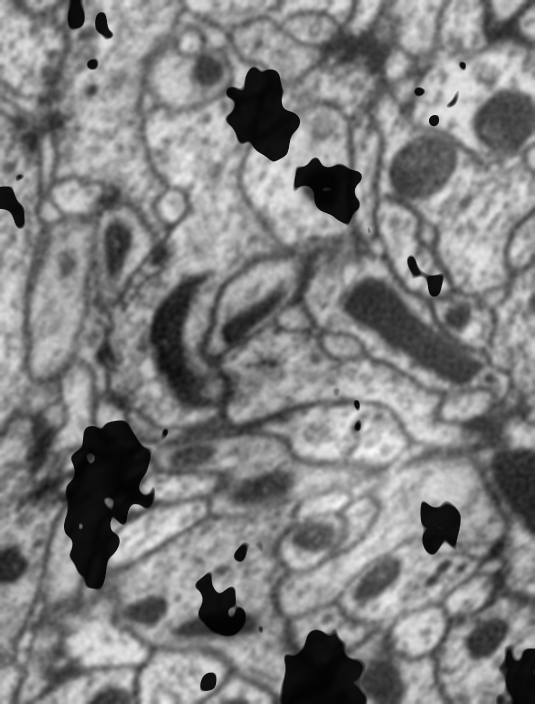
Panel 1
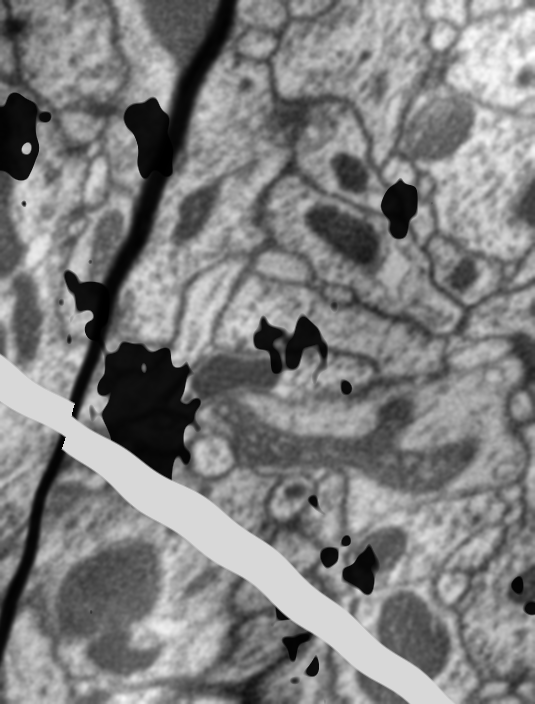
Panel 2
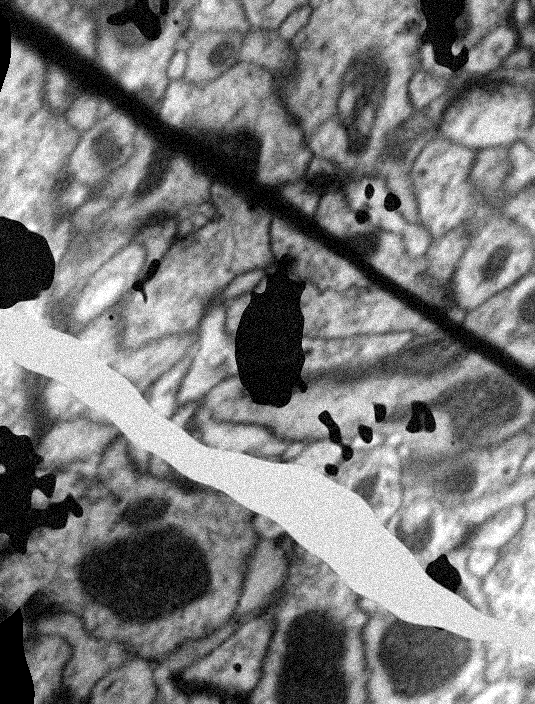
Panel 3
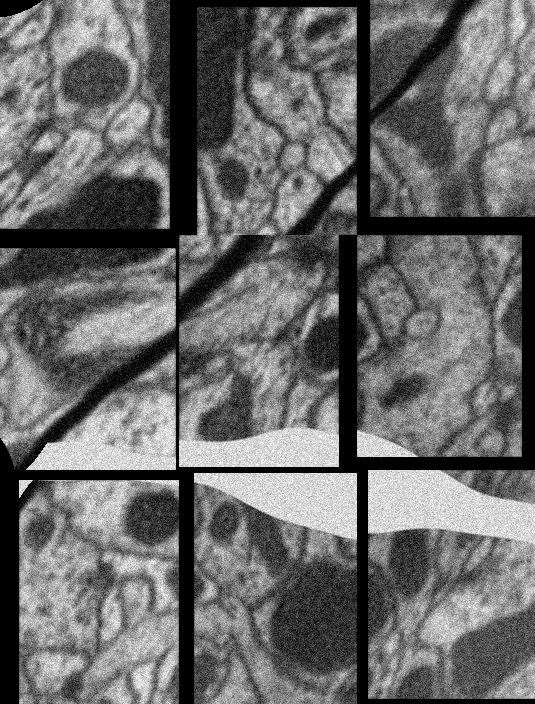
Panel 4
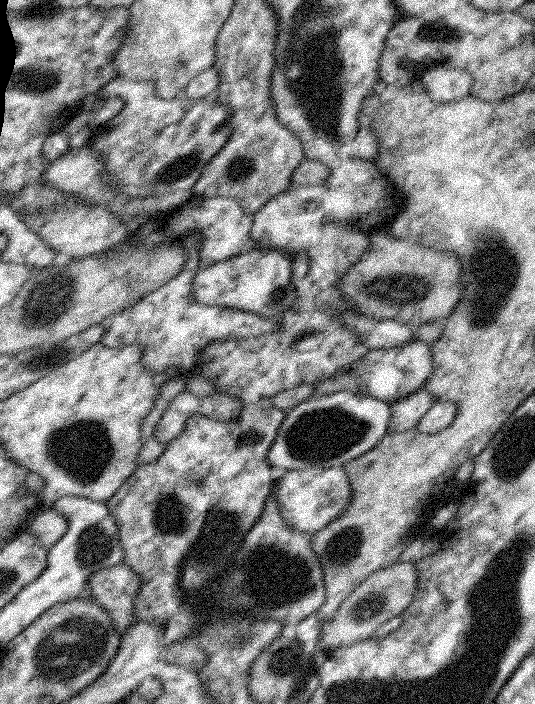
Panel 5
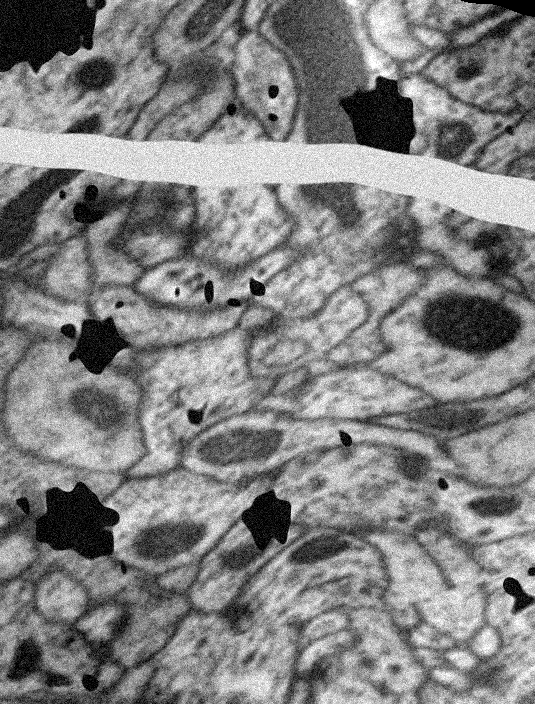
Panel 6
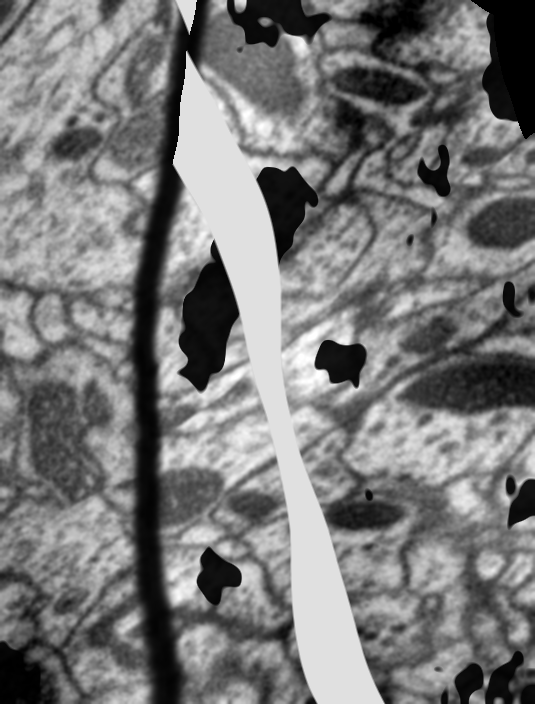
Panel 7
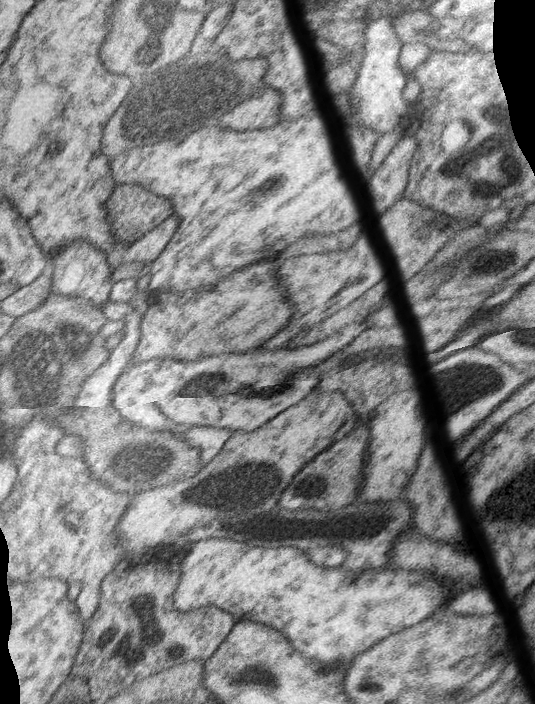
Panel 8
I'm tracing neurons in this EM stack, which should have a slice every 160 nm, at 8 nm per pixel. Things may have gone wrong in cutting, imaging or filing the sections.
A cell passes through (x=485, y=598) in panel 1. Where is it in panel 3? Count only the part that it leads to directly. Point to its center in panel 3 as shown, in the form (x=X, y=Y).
(x=493, y=533)

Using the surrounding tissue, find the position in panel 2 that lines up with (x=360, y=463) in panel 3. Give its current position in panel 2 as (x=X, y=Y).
(x=318, y=489)

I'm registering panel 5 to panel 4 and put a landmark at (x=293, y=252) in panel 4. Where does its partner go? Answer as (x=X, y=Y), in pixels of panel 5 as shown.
(x=316, y=316)

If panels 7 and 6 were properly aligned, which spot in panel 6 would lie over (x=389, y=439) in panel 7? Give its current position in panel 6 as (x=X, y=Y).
(x=330, y=483)

